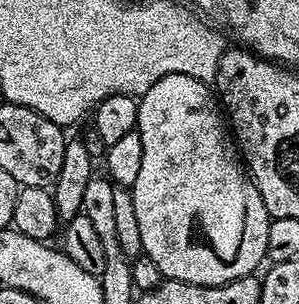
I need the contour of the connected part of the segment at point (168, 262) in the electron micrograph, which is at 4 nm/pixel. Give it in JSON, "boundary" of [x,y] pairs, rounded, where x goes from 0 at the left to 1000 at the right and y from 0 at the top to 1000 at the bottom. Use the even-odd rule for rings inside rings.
{"boundary":[[[605,240],[528,260],[465,322],[452,434],[475,457],[475,553],[435,612],[448,707],[462,707],[478,842],[522,868],[538,914],[652,938],[749,938],[853,901],[870,855],[890,845],[903,717],[863,615],[809,539],[712,296],[686,270]]]}

